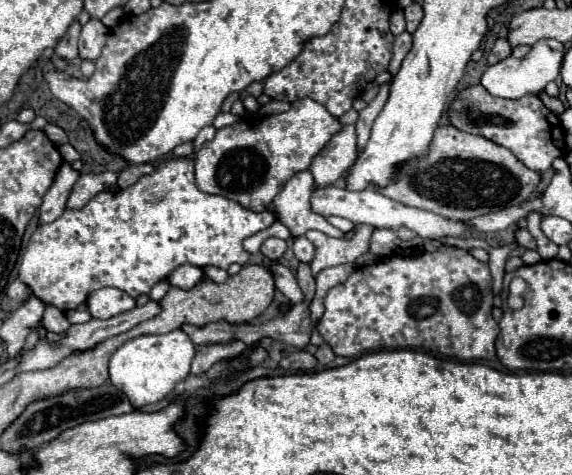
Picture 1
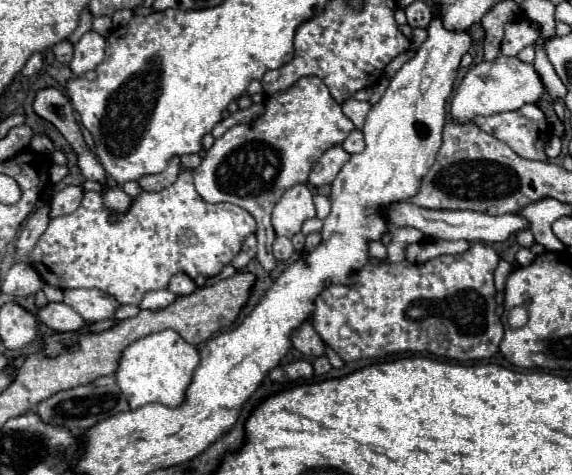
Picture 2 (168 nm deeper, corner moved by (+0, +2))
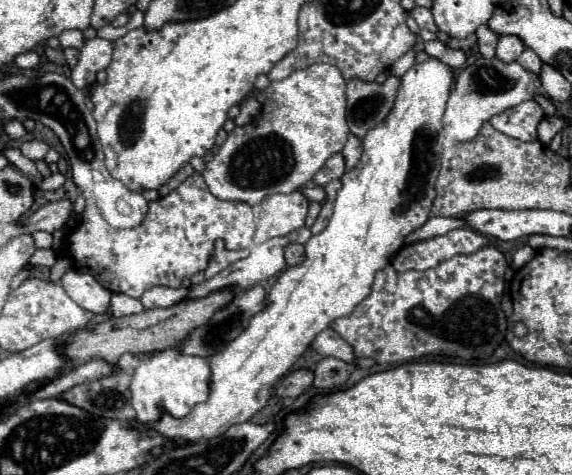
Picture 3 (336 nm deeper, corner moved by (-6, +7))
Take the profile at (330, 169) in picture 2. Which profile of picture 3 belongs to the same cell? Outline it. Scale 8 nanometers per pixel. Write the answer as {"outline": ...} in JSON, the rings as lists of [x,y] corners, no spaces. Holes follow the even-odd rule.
{"outline":[[[338,152],[338,154],[332,154],[332,156],[326,160],[326,164],[320,168],[320,172],[316,172],[316,176],[314,176],[312,180],[314,180],[318,186],[324,186],[324,184],[328,184],[330,180],[340,178],[340,176],[344,174],[344,170],[346,170],[344,156]]]}

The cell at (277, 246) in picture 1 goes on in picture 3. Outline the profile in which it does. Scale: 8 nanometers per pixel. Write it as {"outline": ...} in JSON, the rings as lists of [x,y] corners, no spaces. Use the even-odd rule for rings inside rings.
{"outline":[[[288,244],[288,246],[284,248],[284,256],[286,256],[288,266],[300,264],[302,258],[304,258],[304,246],[302,246],[302,244]]]}

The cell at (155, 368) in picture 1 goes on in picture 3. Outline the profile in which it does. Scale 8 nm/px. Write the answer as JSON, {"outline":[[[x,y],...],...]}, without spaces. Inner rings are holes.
{"outline":[[[166,348],[162,352],[156,352],[146,360],[142,360],[132,374],[130,390],[132,390],[132,406],[136,410],[136,418],[138,422],[144,424],[158,420],[160,418],[158,404],[162,404],[168,414],[182,418],[196,404],[206,402],[208,386],[210,386],[210,368],[206,358],[182,354],[178,348]]]}

